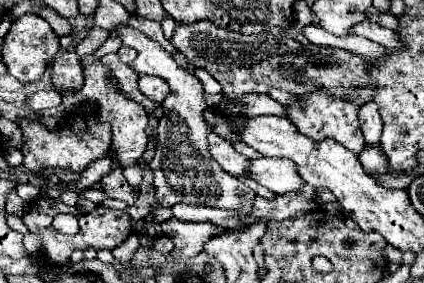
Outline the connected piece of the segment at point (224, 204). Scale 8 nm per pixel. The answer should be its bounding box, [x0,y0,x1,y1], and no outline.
[112,23,256,221]

